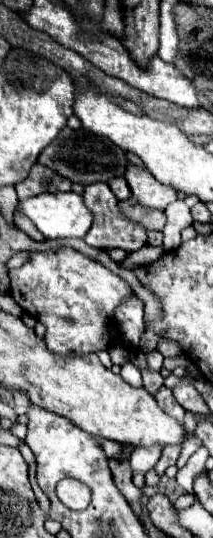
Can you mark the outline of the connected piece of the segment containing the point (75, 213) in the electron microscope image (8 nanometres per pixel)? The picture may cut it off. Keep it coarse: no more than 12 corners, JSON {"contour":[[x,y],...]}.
{"contour":[[75,192],[39,194],[21,212],[45,238],[83,238],[93,214]]}

